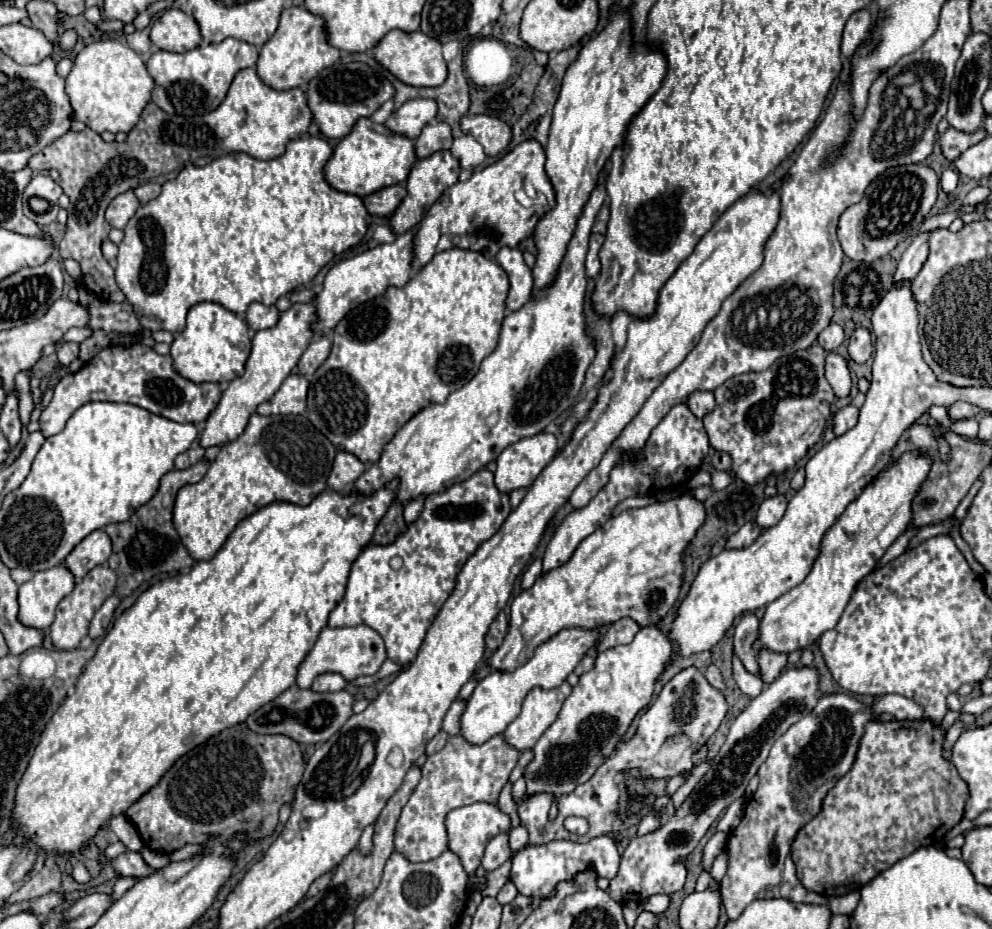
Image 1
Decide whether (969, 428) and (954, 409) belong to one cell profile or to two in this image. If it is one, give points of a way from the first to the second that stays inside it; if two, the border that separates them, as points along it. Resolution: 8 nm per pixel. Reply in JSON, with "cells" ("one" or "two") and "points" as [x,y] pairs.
{"cells":"two","points":[[950,420],[953,423],[960,423],[962,420],[967,420],[976,417]]}

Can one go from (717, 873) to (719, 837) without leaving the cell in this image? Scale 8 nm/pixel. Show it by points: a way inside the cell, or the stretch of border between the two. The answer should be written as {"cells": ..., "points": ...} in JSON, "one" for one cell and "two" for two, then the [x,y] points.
{"cells":"two","points":[[710,872],[713,863],[716,861],[716,858],[720,854],[722,854],[722,852],[725,851]]}

